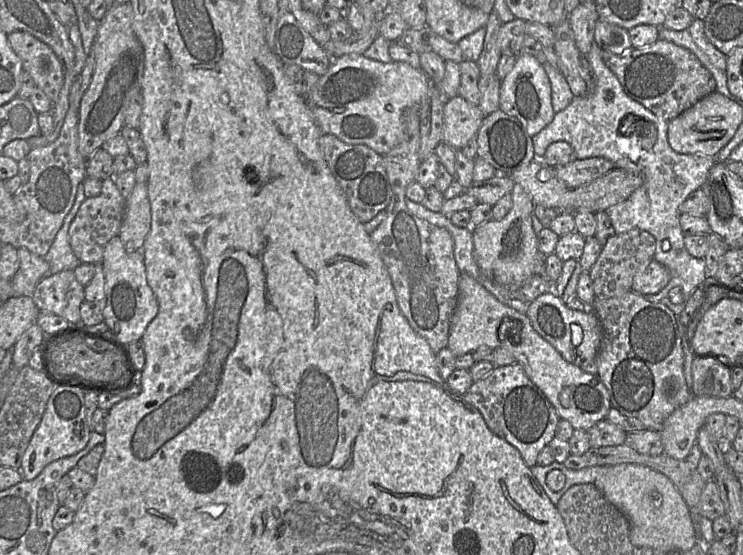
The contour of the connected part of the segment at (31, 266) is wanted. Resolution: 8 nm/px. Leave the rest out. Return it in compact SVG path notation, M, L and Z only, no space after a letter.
M25 248L17 249L17 255L19 269L10 282L13 297L31 297L38 282L46 277L49 264L43 257L33 254Z

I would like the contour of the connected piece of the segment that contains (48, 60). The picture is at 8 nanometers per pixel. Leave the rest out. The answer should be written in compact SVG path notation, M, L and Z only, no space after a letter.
M14 31L7 34L7 38L10 47L22 61L24 73L55 104L65 71L53 50L27 32Z

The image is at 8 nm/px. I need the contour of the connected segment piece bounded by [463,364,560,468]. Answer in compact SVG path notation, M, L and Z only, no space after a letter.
M519 364L495 367L484 378L474 381L463 396L479 410L493 433L519 451L530 468L537 465L539 453L556 436L560 420L557 410Z

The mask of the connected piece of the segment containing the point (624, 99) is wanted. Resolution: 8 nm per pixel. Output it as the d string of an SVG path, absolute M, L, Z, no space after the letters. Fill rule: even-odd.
M594 42L585 56L594 75L594 88L585 96L574 96L560 71L548 62L543 64L551 85L555 115L543 130L532 137L534 151L537 157L543 158L550 144L564 141L573 148L577 160L606 158L616 168L633 171L643 177L643 184L626 200L605 211L616 233L638 228L654 237L654 259L669 270L671 278L657 294L643 296L650 302L664 304L679 315L685 304L673 303L670 299L671 290L680 287L688 300L707 278L705 260L693 257L685 248L685 235L679 223L679 206L690 193L701 188L717 159L715 156L682 154L673 150L667 136L669 121L657 116L624 91L615 74L604 63L601 52L602 49ZM608 93L613 95L610 100ZM646 140L647 146L643 148L642 141Z

